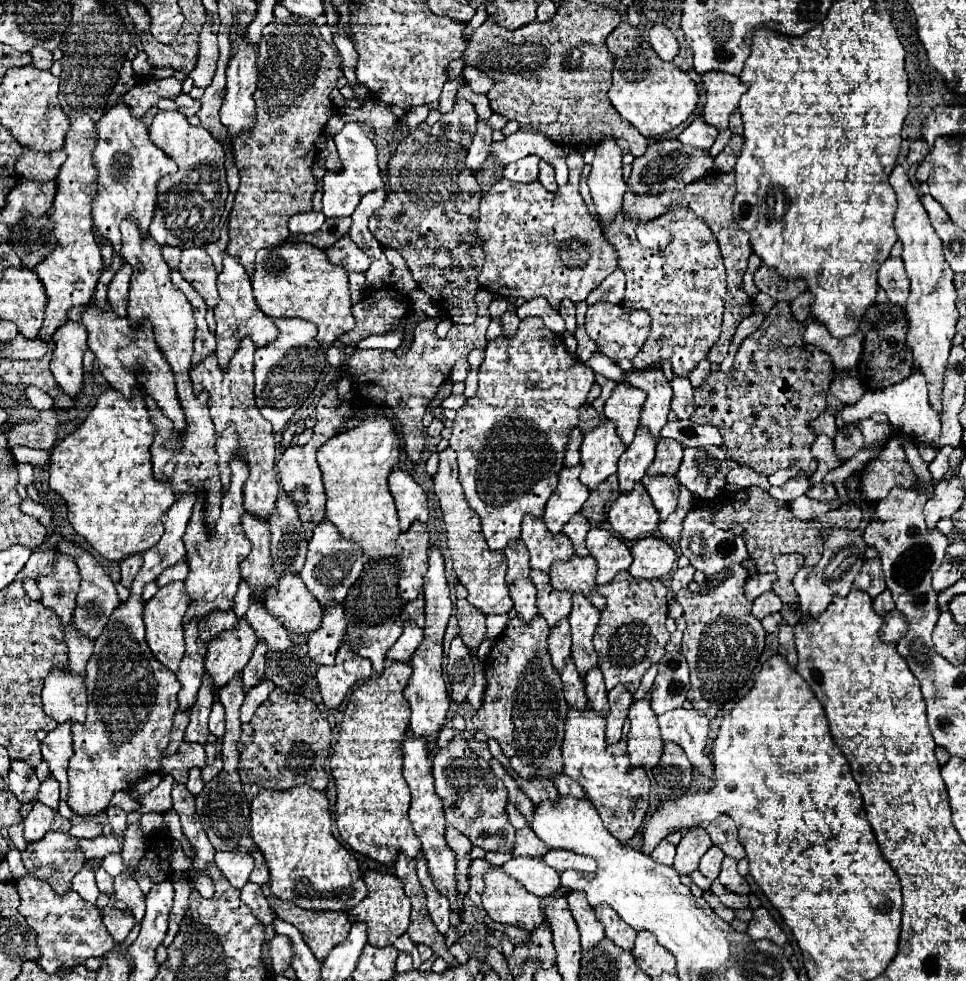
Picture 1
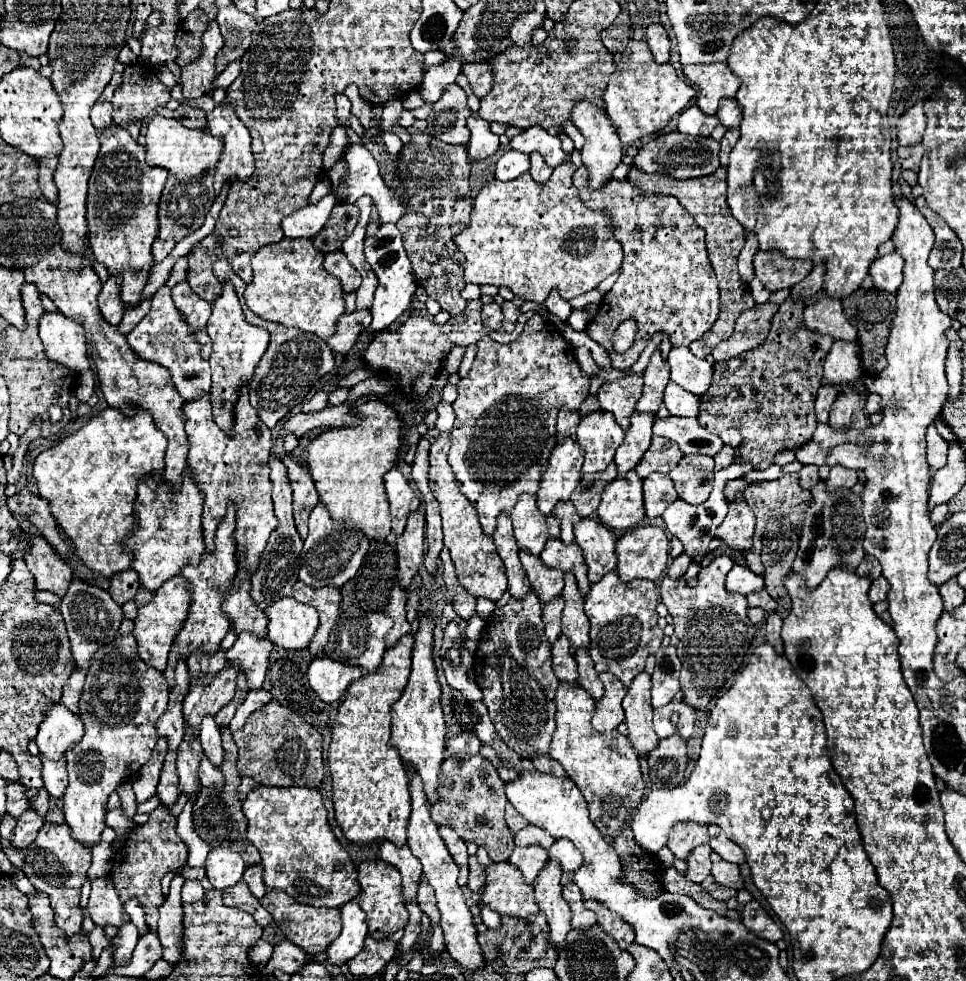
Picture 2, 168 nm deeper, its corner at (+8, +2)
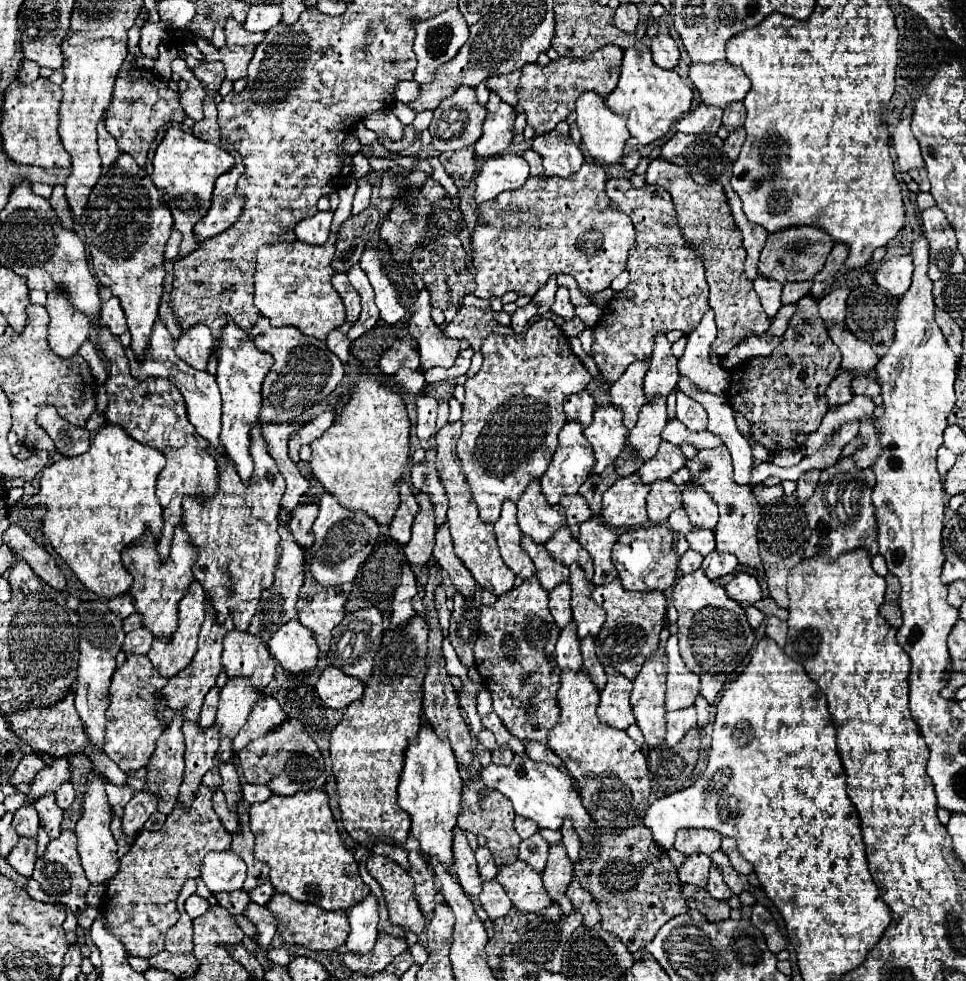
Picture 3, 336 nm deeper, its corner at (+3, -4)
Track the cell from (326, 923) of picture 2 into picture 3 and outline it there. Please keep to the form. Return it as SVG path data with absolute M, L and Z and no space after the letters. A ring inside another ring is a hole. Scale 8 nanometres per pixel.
M273 894L267 908L273 912L273 916L277 916L277 920L279 920L277 932L283 936L283 940L287 944L301 944L309 950L327 952L327 950L337 950L341 944L345 944L345 938L349 934L349 922L347 922L347 914L343 910L327 912L313 904L297 902L289 894Z

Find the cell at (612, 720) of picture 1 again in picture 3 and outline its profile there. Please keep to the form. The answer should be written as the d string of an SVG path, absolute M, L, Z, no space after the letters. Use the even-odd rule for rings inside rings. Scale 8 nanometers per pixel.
M605 668L605 674L607 674L607 684L601 690L601 702L597 708L597 716L603 724L611 728L627 730L631 724L635 724L635 718L629 706L633 682L613 668Z

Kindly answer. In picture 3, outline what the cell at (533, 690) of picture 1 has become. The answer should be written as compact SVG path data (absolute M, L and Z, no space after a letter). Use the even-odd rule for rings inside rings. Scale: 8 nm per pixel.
M533 576L513 590L497 598L493 606L481 608L481 634L475 642L475 668L483 678L483 686L493 696L493 710L505 728L523 744L547 744L549 730L559 720L557 688L559 666L555 662L555 644L559 628L547 608L549 594Z

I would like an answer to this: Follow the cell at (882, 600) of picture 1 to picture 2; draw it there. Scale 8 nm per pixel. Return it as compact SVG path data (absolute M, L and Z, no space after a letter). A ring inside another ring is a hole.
M884 576L876 578L876 580L872 582L872 586L870 586L870 600L872 600L872 602L886 600L886 594L888 594L888 590L890 590L890 584L888 584L888 580L886 580Z

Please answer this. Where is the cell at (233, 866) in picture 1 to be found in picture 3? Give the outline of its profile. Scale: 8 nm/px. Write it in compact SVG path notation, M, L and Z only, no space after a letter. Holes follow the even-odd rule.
M231 850L211 852L209 856L205 856L201 866L201 878L213 894L241 890L245 882L245 872L245 862Z

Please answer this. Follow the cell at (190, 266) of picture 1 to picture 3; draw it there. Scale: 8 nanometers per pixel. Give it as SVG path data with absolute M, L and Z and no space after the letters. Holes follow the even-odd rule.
M193 324L193 328L183 330L175 342L175 354L197 370L205 370L207 358L213 352L211 348L213 348L213 334L211 328L205 324Z

